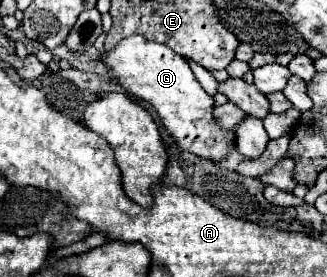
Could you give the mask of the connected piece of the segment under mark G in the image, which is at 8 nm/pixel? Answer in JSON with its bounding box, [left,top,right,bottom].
[105,36,235,160]

